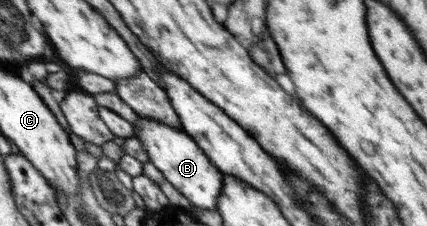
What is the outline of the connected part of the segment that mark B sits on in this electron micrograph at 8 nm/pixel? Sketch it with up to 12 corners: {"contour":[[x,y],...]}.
{"contour":[[133,124],[149,162],[188,200],[217,209],[225,175],[183,129]]}

